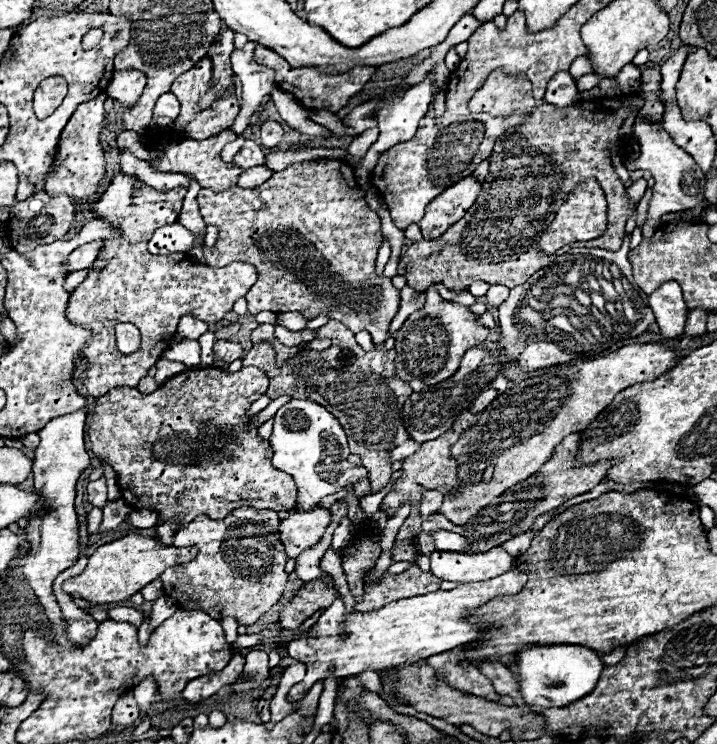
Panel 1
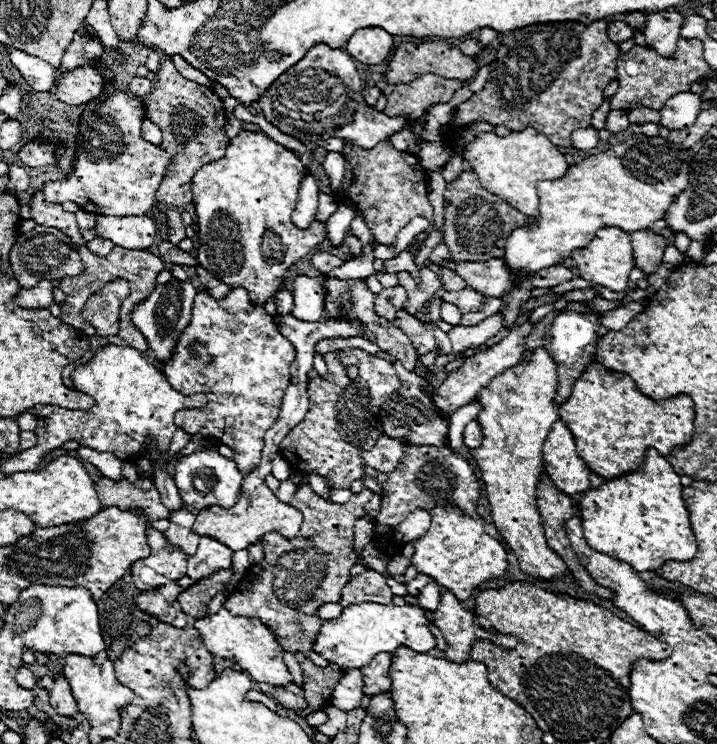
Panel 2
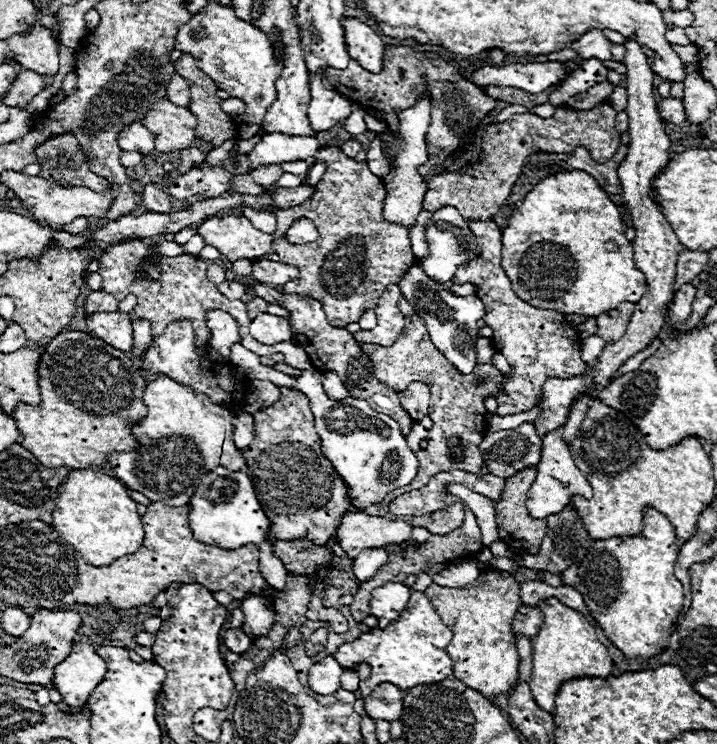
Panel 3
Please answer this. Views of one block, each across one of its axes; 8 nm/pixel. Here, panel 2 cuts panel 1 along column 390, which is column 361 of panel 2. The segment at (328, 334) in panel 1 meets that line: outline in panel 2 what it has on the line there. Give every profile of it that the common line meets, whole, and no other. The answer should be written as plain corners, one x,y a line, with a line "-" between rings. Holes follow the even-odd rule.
350,350
340,354
328,352
324,354
324,360
328,366
328,374
326,378
314,378
308,382
308,414
280,442
280,454
290,462
290,468
294,472
308,474
316,470
330,482
330,486
350,488
350,484
364,474
360,452
370,450
382,436
380,426
376,426
376,410
380,410
390,394
400,388
400,380
396,378
394,366
388,360
376,358
364,350
-
348,364
358,364
360,380
346,378
344,366

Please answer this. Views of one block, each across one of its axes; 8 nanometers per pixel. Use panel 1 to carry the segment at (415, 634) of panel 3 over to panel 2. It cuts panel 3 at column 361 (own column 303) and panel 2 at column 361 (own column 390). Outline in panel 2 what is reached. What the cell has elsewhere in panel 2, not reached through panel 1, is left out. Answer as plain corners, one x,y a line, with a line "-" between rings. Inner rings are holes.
360,602
346,606
342,616
326,620
316,636
314,652
324,656
328,662
338,664
340,668
362,668
380,652
394,652
398,646
408,646
416,652
428,652
436,646
434,636
430,634
424,610
420,606
404,604
376,604
376,602

